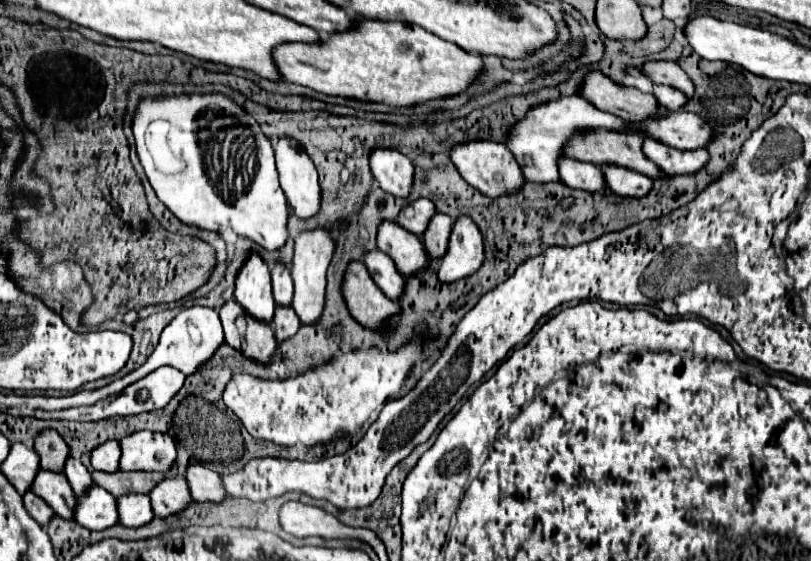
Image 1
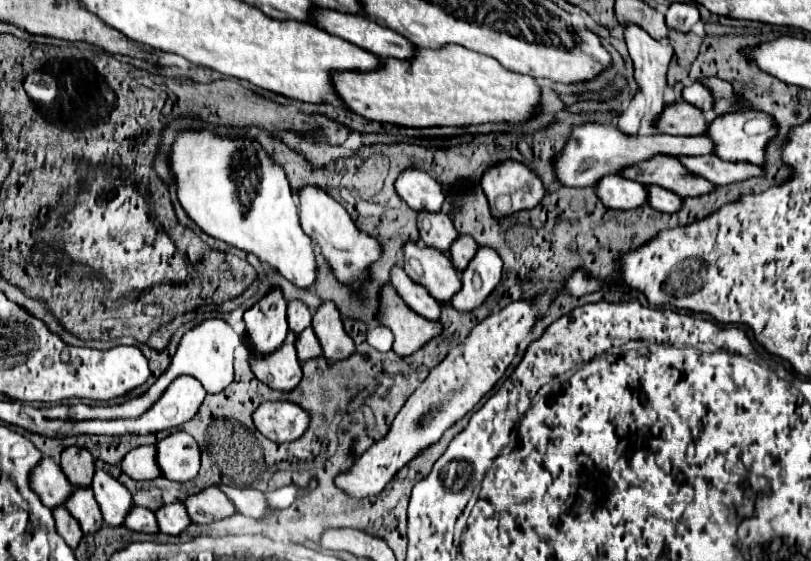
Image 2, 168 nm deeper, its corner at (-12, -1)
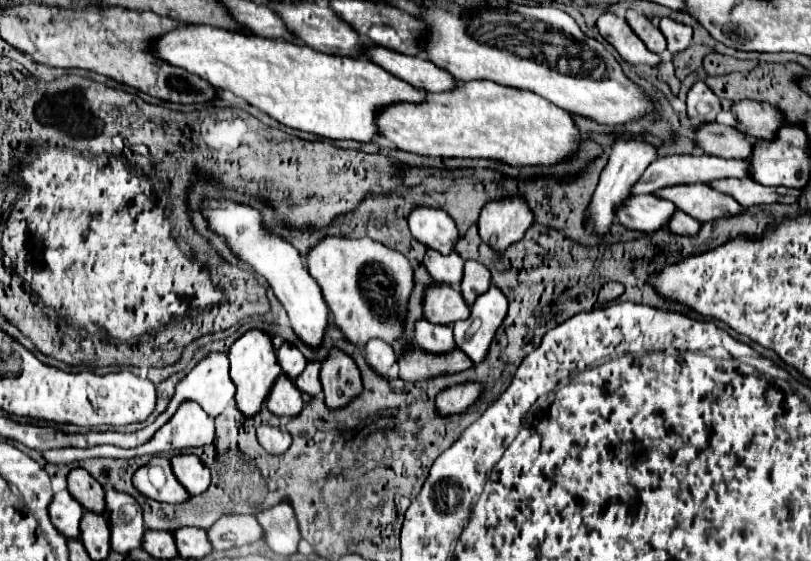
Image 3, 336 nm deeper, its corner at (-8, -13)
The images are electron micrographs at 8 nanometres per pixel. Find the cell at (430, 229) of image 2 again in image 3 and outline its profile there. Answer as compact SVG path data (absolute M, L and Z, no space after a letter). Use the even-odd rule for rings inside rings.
M428 249L428 257L424 257L424 267L434 277L436 283L444 285L458 287L464 275L464 259L458 253L450 253L448 257L444 257L442 253Z

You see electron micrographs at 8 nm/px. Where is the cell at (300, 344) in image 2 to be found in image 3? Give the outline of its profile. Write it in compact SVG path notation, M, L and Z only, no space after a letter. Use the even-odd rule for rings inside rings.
M308 363L304 373L296 379L296 387L302 391L302 393L308 393L312 397L316 397L320 391L322 391L322 385L320 385L320 363Z

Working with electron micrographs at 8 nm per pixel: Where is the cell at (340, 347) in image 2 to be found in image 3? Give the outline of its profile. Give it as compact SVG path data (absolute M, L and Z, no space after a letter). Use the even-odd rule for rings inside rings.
M332 349L330 357L322 363L320 379L326 395L326 407L330 411L346 407L362 393L362 381L356 363L338 349Z

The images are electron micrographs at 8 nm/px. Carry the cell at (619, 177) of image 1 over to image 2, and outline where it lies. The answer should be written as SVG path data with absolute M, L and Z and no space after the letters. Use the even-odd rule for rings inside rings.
M648 185L648 205L652 209L658 209L662 213L676 213L680 209L680 197L664 187L658 185Z

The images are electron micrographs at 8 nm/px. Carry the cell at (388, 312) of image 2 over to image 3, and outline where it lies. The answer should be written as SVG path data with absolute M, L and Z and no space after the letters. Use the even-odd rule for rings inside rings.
M414 349L400 357L400 379L406 383L428 381L440 375L454 375L466 369L472 369L474 363L460 351L444 357L432 357L432 353L424 353L422 349Z

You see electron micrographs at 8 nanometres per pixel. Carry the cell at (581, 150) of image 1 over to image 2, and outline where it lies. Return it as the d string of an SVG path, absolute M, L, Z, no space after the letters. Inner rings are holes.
M654 155L646 161L624 167L620 175L642 185L660 185L680 197L698 197L700 193L708 193L708 189L712 189L710 181L690 173L676 157L668 155Z

